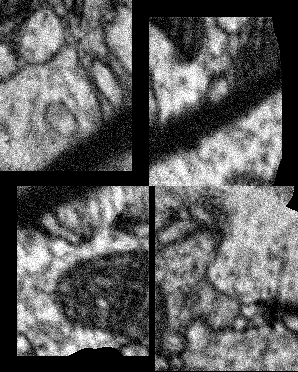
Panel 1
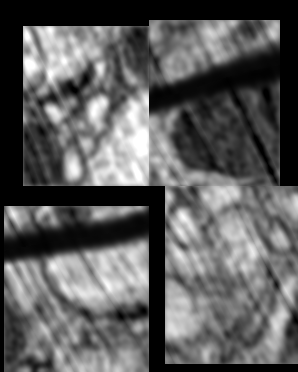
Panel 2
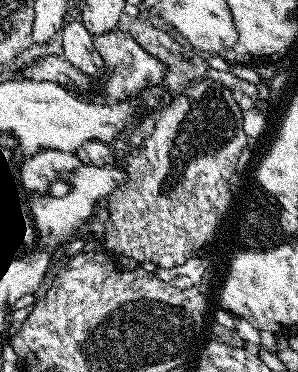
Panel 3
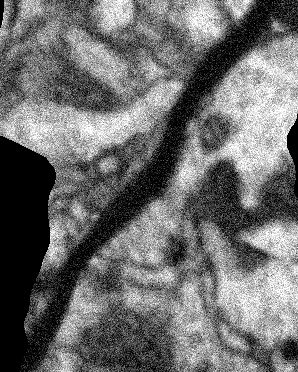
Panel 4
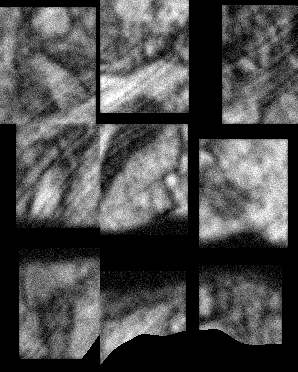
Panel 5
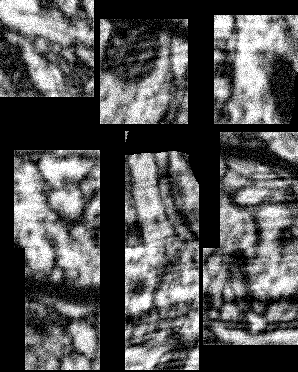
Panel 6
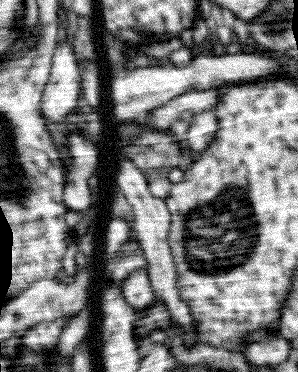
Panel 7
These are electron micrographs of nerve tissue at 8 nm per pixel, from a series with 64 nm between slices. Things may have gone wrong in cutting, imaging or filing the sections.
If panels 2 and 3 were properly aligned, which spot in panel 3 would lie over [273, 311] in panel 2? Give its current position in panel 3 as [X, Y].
[163, 115]

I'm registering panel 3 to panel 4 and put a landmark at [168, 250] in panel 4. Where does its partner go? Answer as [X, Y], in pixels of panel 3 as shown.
[197, 251]

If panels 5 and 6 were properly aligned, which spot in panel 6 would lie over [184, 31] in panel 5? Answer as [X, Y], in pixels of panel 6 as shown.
[256, 305]

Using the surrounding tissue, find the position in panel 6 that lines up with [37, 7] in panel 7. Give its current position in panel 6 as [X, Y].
[153, 176]

